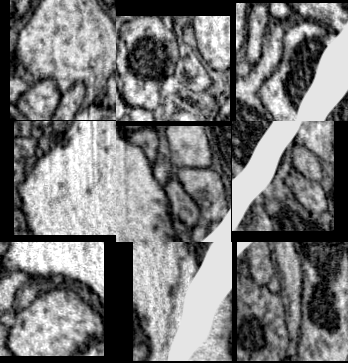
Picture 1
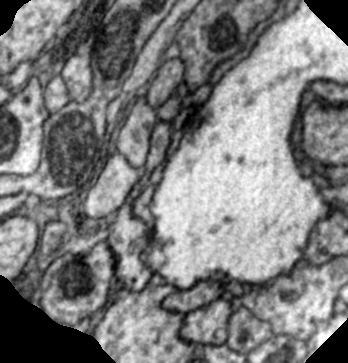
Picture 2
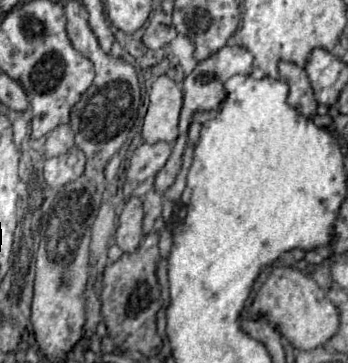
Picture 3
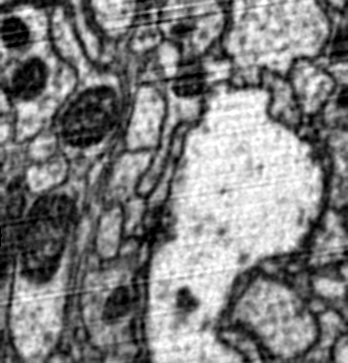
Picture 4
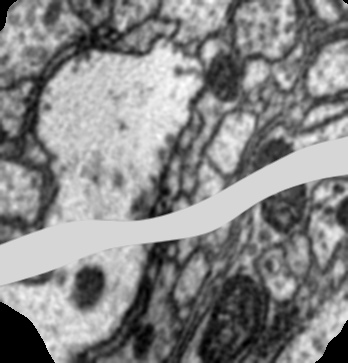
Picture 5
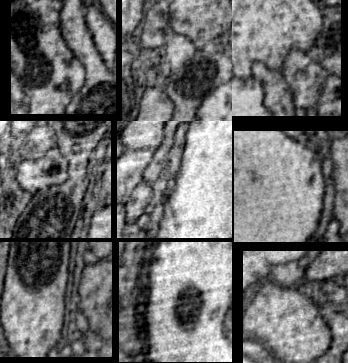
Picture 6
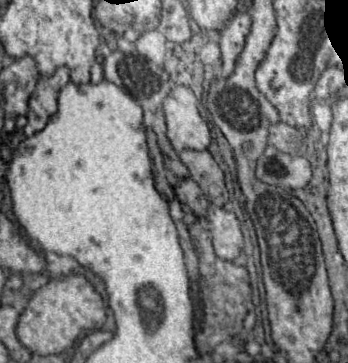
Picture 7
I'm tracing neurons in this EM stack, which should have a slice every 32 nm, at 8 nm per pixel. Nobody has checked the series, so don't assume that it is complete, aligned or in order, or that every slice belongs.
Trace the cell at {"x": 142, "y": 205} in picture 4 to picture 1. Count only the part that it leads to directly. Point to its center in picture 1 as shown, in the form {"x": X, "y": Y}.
{"x": 198, "y": 234}

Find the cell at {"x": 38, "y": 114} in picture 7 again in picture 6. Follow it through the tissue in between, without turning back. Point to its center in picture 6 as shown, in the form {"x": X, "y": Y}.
{"x": 278, "y": 98}

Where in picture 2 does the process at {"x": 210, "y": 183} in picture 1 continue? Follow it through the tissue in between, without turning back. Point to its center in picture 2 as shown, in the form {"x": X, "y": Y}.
{"x": 133, "y": 143}

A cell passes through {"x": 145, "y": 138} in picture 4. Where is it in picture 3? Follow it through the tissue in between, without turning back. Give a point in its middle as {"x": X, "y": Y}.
{"x": 160, "y": 126}

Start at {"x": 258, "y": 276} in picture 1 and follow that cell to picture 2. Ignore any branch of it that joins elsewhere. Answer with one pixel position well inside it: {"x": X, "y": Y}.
{"x": 169, "y": 77}

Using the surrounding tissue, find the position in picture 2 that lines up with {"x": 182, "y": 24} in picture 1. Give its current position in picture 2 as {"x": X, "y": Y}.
{"x": 27, "y": 279}

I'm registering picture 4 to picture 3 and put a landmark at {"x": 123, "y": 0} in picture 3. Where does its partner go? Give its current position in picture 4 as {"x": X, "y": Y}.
{"x": 108, "y": 6}

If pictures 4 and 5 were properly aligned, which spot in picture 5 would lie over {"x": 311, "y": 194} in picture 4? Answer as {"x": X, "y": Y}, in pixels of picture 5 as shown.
{"x": 58, "y": 81}

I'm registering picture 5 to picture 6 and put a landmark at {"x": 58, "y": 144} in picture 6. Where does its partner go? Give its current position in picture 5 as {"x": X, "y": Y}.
{"x": 281, "y": 241}

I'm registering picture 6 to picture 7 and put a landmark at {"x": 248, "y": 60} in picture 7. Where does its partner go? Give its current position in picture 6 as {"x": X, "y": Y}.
{"x": 90, "y": 59}

